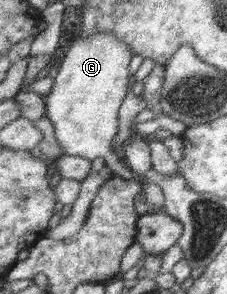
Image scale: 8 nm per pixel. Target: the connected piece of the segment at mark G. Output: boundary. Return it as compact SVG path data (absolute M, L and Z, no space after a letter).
M110 32L92 34L91 36L78 36L70 49L61 58L59 68L54 70L53 86L45 100L45 115L53 123L54 136L66 155L90 158L103 157L106 165L112 167L114 175L124 179L134 179L135 174L126 166L118 153L112 153L112 140L118 135L118 109L125 98L126 79L130 75L128 63L132 59L132 49Z

